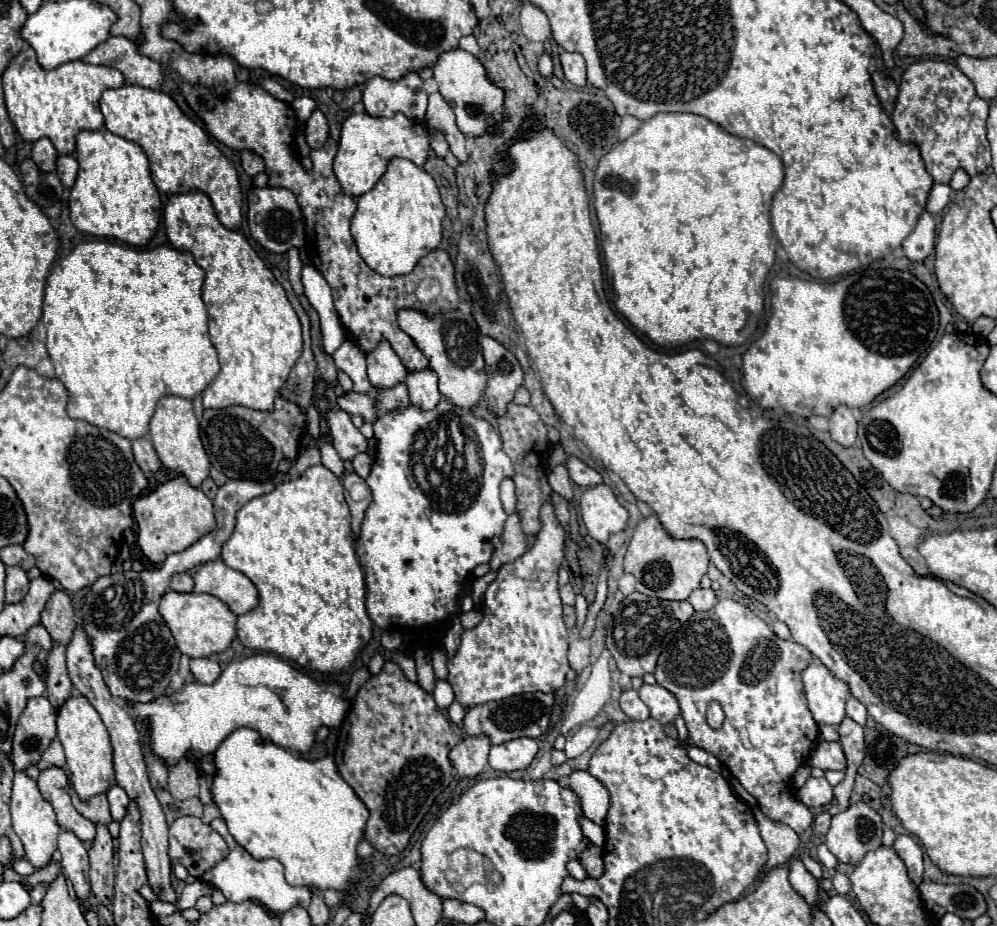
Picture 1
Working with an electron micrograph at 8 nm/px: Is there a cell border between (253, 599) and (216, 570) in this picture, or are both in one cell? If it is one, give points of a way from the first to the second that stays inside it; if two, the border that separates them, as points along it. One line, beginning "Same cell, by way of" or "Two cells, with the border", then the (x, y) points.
Same cell, by way of (233, 592)

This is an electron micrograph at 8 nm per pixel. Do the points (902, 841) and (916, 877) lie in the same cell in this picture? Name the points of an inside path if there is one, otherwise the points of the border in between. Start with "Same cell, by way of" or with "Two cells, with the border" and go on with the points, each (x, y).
Same cell, by way of (911, 852), (919, 869)

